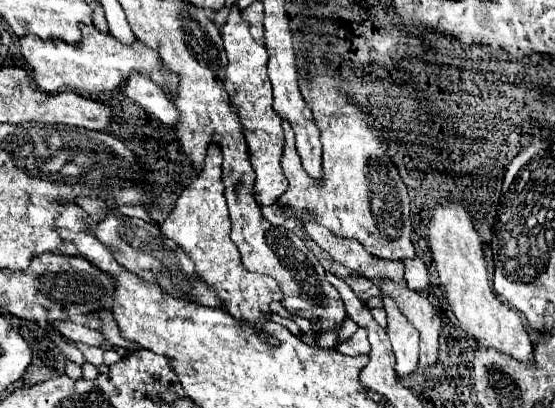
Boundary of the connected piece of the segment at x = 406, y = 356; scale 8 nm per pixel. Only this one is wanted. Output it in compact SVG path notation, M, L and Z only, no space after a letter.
M385 294L383 298L385 312L387 312L387 334L393 344L393 352L397 358L395 370L397 376L407 376L417 370L417 360L419 360L419 334L417 330L407 322L407 318L401 314L397 308L395 300Z

